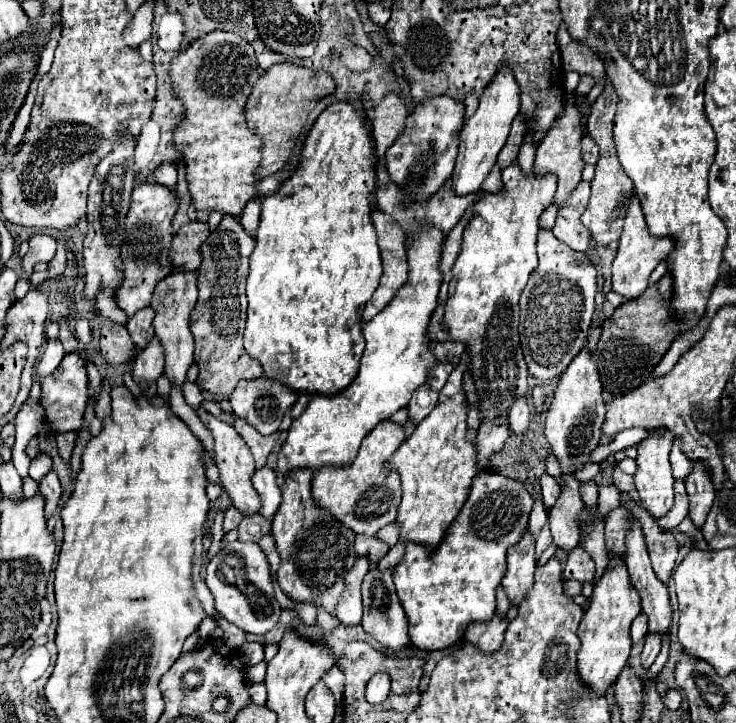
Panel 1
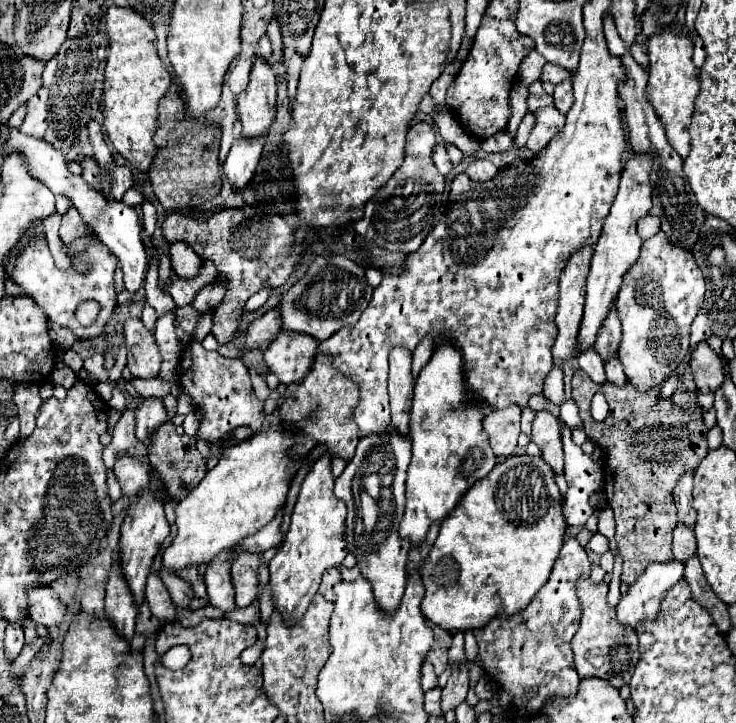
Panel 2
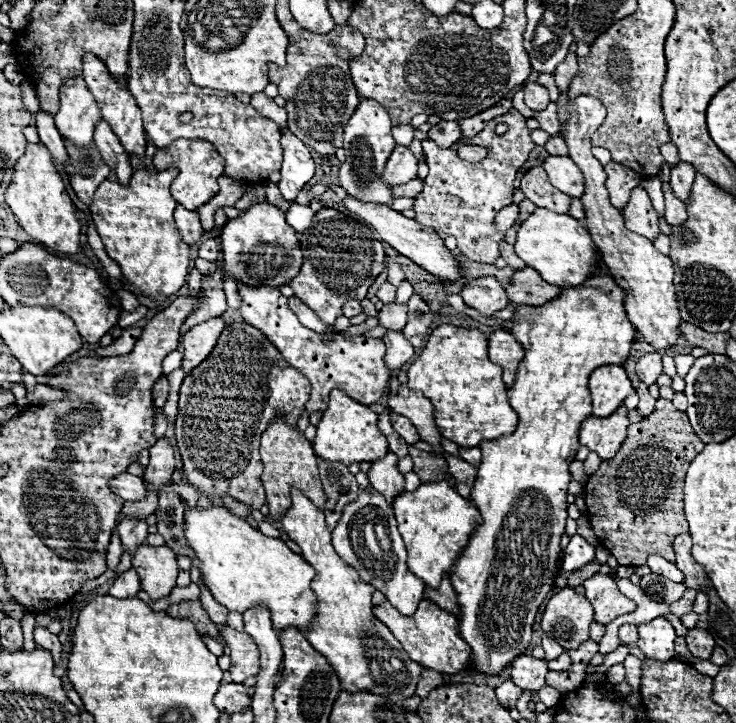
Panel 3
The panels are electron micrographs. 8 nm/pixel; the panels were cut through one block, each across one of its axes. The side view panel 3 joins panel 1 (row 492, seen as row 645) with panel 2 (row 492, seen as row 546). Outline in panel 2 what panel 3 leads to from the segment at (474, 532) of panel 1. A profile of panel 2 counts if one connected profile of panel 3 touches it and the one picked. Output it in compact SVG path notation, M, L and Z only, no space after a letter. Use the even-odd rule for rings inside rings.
M538 456L506 458L492 474L474 482L452 514L442 520L438 538L420 570L426 588L422 598L424 618L446 632L466 632L482 628L496 616L516 614L546 584L564 542L564 532L562 496L554 482L554 470Z

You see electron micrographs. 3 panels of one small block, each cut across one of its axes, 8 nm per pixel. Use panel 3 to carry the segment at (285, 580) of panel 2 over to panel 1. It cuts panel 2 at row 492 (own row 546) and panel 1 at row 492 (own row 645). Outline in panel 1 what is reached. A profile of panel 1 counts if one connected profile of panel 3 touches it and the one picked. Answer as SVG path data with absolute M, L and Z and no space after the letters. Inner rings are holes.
M380 422L374 430L368 432L368 438L362 440L358 456L344 470L320 470L312 480L312 498L314 504L330 512L354 534L374 536L386 524L396 520L396 508L400 504L400 480L392 470L386 470L384 464L398 450L404 440L404 430L394 422Z

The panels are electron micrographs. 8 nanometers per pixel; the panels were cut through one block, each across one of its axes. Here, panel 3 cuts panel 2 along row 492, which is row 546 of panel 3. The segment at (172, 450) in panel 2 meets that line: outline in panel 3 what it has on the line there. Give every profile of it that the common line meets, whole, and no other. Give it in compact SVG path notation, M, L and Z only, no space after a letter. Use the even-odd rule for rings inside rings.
M170 482L168 486L164 486L164 488L160 488L158 490L158 508L156 508L156 518L158 518L158 534L162 534L164 536L164 540L166 540L166 546L168 548L172 548L174 550L174 554L182 554L182 556L190 556L190 558L194 558L194 554L192 554L192 548L188 546L188 542L186 542L186 538L184 538L184 512L188 510L188 508L196 508L196 502L198 502L198 498L200 498L202 494L198 492L198 490L194 490L194 486L192 484L186 484L186 482Z

